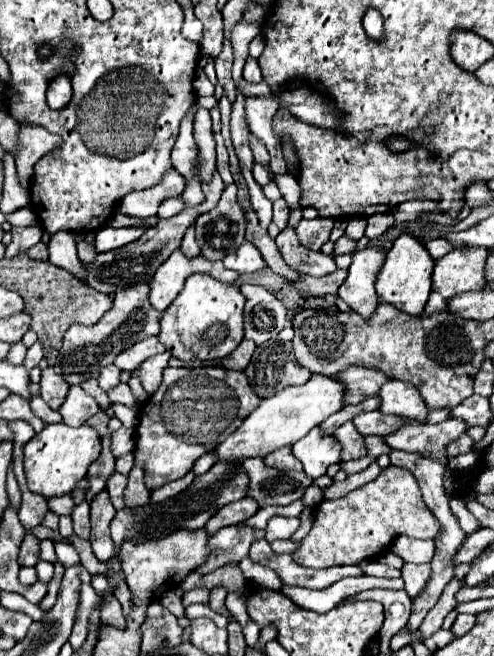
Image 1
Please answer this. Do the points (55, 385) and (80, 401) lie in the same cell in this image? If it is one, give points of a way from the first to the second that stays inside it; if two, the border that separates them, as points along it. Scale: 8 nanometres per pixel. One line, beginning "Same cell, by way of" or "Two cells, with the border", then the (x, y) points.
Two cells, with the border (59, 411), (59, 409), (62, 407), (62, 404), (64, 404), (65, 402), (66, 396), (70, 391), (71, 385)

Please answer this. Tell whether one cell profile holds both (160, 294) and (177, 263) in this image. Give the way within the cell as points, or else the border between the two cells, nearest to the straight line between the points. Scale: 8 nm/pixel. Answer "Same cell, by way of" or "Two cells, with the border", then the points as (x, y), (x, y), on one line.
Same cell, by way of (170, 279)

